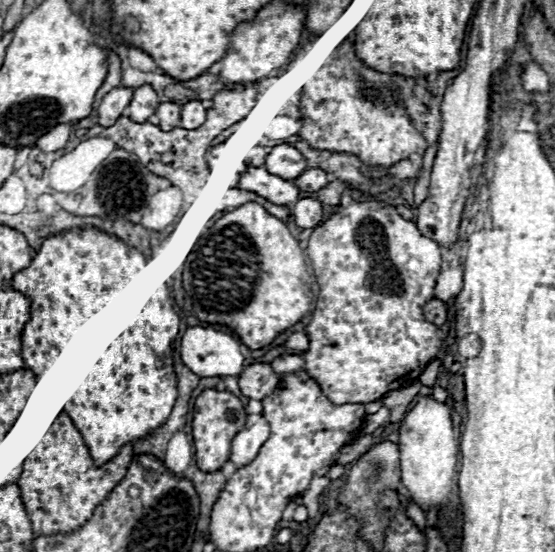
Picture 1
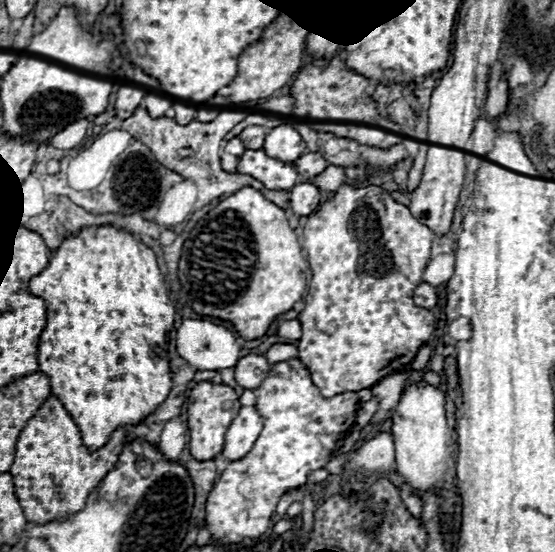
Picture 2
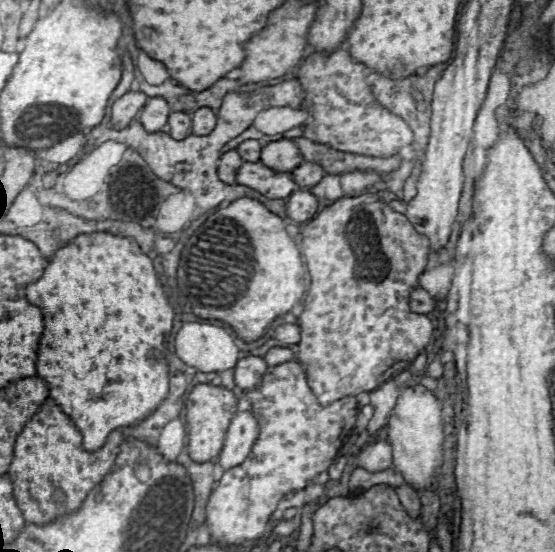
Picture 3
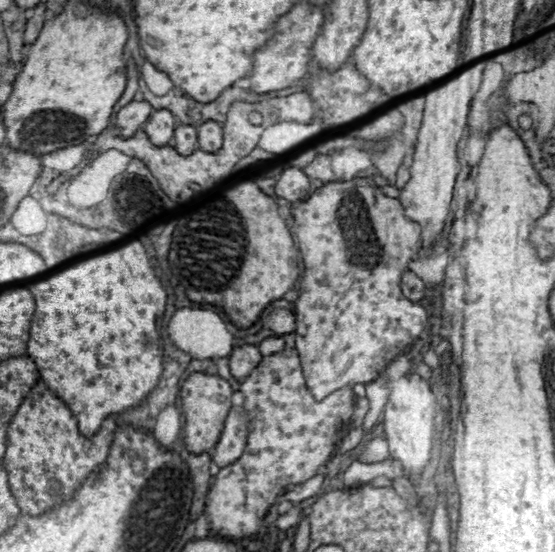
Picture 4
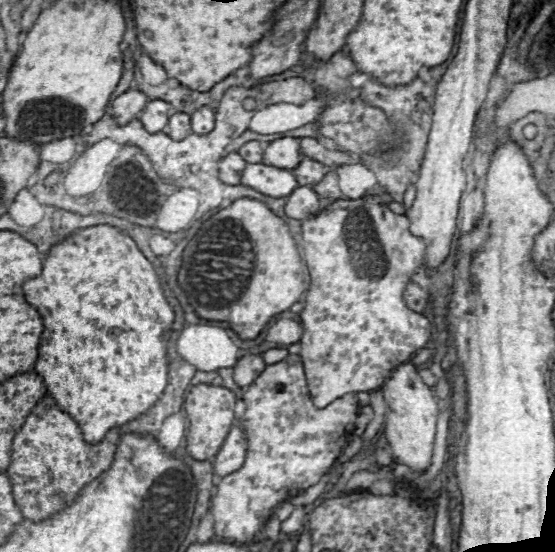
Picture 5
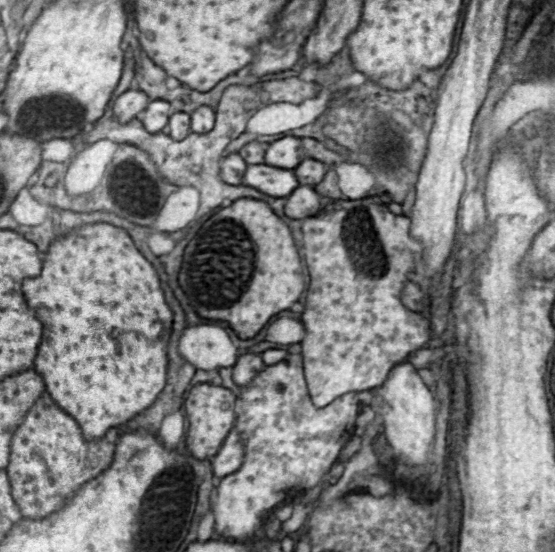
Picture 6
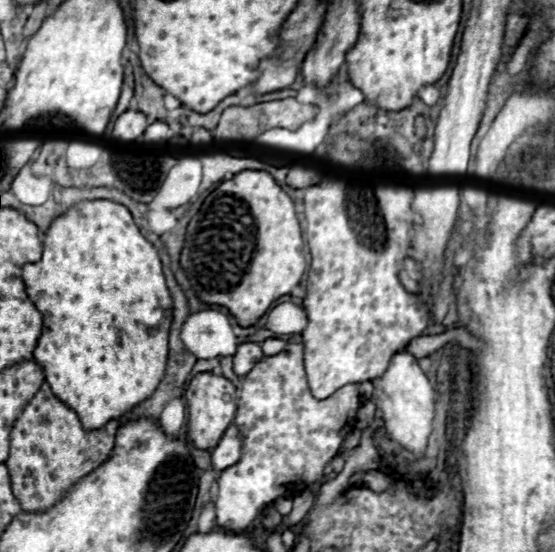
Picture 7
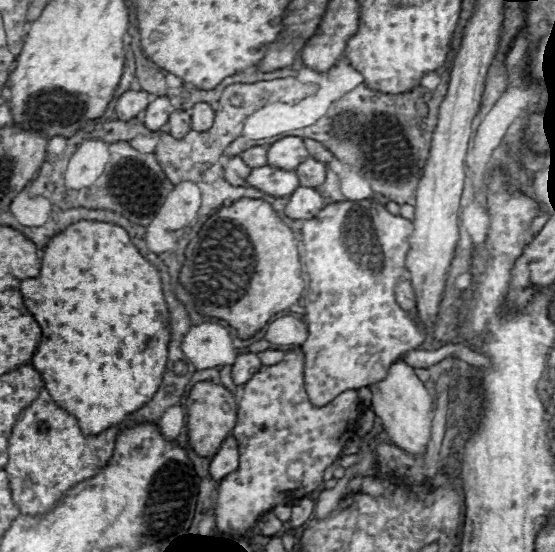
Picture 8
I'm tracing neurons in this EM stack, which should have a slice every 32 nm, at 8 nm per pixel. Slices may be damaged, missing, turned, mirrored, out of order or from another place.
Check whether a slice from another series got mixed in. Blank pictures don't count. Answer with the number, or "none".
none

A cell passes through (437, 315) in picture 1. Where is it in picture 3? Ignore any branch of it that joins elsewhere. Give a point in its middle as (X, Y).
(421, 302)

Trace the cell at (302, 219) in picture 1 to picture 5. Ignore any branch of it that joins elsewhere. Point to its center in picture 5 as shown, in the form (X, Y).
(303, 203)

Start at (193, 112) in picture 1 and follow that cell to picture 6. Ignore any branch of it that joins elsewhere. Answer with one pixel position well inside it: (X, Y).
(203, 119)

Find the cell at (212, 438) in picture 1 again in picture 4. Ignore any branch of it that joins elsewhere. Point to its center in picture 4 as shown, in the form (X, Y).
(206, 400)

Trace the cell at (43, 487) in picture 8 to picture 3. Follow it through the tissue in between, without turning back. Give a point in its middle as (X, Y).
(53, 474)

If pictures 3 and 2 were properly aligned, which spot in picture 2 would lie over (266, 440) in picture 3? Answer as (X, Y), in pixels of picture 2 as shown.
(267, 436)

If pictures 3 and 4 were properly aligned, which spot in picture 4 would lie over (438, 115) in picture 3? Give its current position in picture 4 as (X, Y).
(431, 100)

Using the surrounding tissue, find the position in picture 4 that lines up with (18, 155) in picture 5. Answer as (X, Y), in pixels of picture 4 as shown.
(21, 162)

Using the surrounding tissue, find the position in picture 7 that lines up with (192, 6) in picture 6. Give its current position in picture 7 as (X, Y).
(191, 20)

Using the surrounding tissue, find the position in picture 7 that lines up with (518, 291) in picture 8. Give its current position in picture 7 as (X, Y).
(520, 268)

